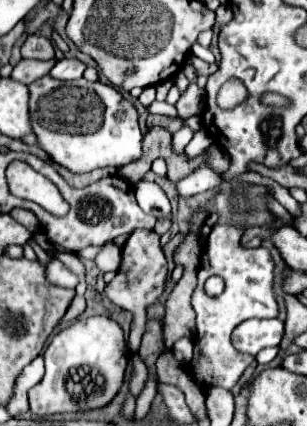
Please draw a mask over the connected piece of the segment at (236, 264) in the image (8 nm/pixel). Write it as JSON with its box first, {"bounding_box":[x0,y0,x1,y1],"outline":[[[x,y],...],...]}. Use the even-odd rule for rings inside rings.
{"bounding_box":[192,224,278,390],"outline":[[[216,224],[208,236],[206,250],[202,254],[202,262],[198,268],[198,286],[192,294],[192,308],[196,312],[196,326],[198,326],[196,344],[202,350],[202,358],[198,362],[200,368],[198,386],[204,390],[212,386],[222,386],[230,390],[254,360],[254,356],[250,354],[234,350],[230,342],[232,330],[248,318],[274,318],[278,314],[278,304],[272,292],[274,262],[270,258],[270,252],[266,248],[254,248],[254,250],[242,248],[238,244],[240,236],[242,236],[240,228]],[[210,276],[222,276],[226,282],[224,292],[216,298],[210,298],[206,296],[206,292],[202,292],[204,282]]]}

